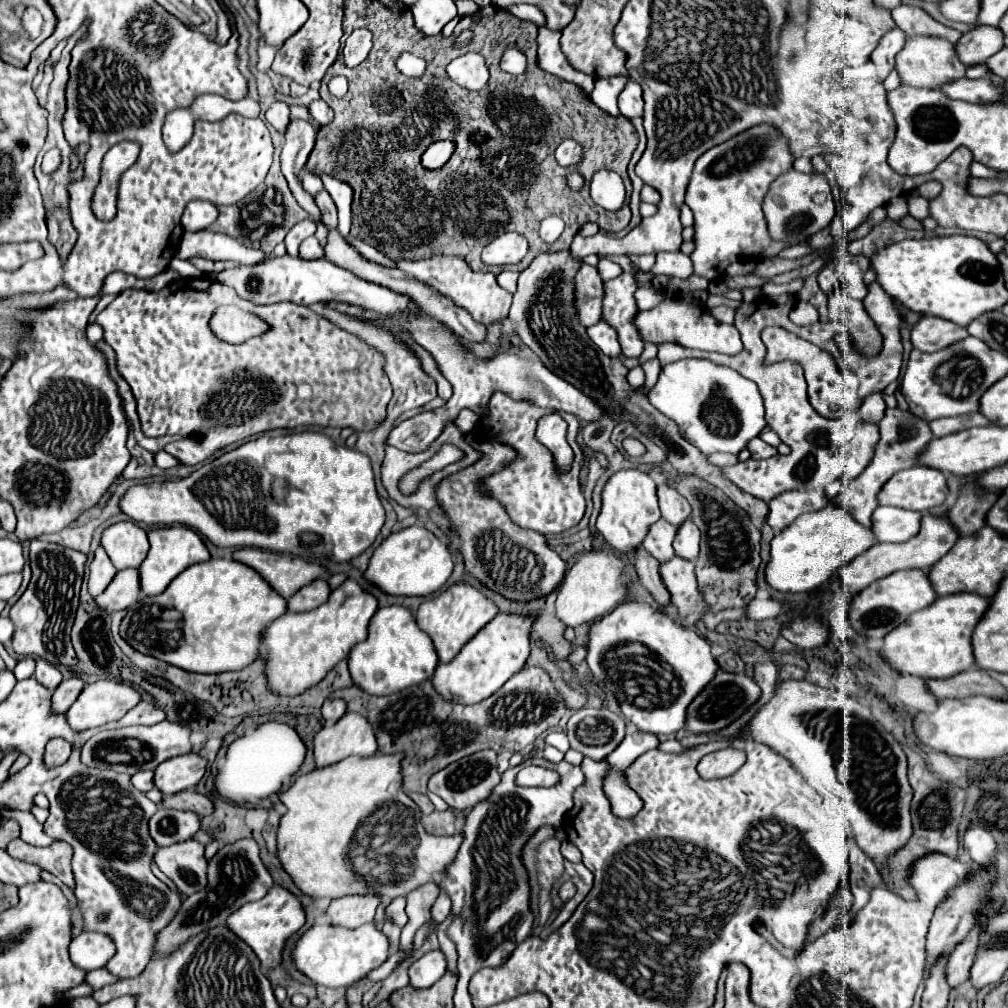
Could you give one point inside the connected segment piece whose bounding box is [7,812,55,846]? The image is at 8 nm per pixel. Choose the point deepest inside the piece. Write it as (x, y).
(31, 832)

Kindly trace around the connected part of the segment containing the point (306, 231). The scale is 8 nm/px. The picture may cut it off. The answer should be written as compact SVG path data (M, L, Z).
M307 218L307 220L295 224L295 228L291 228L289 234L285 236L287 254L289 254L289 256L299 256L299 244L301 244L305 238L313 236L313 234L315 234L315 228L317 228L317 226L315 226L315 222L313 222L311 218Z

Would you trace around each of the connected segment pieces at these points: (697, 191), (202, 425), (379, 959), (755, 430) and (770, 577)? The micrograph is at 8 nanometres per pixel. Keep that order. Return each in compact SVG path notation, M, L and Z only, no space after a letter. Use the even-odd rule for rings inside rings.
M771 126L749 128L697 158L685 196L685 204L695 216L695 250L691 260L696 275L709 281L717 280L725 268L739 258L775 258L781 250L791 246L783 240L771 240L761 210L771 182L791 170L791 164L793 156L787 148L787 140Z
M179 278L177 282L165 286L159 292L149 292L149 290L123 290L99 316L97 316L97 324L103 326L105 330L105 340L115 348L117 352L117 368L121 372L121 376L129 382L135 400L137 400L137 412L141 418L141 428L145 436L165 436L165 434L179 434L185 440L183 442L173 442L169 444L165 450L175 456L183 466L193 466L199 464L203 460L207 460L209 456L213 456L217 450L245 440L249 436L255 436L259 432L265 430L275 430L275 428L295 428L295 426L335 426L335 428L353 428L355 432L363 432L363 430L375 430L378 424L384 420L386 416L386 406L392 398L392 387L389 386L387 374L383 372L383 357L377 350L365 344L359 338L355 338L353 334L333 326L329 320L313 314L307 306L297 306L291 302L279 302L279 304L269 304L269 306L251 306L251 310L259 316L263 316L263 320L267 320L271 324L271 330L267 334L261 336L253 336L249 340L245 340L243 344L219 344L219 340L215 340L215 336L211 334L209 328L209 318L213 314L213 310L217 306L225 306L225 304L235 304L235 306L243 306L245 300L241 300L237 296L237 292L221 282L215 280L207 280L207 278ZM305 382L311 386L313 396L309 400L299 400L297 398L297 386Z
M315 924L297 942L293 950L295 966L307 974L315 984L327 988L349 988L365 978L371 970L379 968L389 958L389 938L373 924L359 928L339 928L333 924Z
M689 358L661 368L659 382L647 398L659 412L679 424L681 436L695 444L703 454L739 454L749 440L759 436L767 426L763 400L755 384L739 376L739 372L727 366L717 366L709 360Z
M827 504L817 512L799 516L791 526L771 540L771 560L767 564L767 584L779 592L817 590L829 576L855 556L877 544L871 528L859 524L843 506Z

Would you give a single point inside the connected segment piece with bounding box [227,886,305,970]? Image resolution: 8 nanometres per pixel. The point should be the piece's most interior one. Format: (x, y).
(266, 925)

